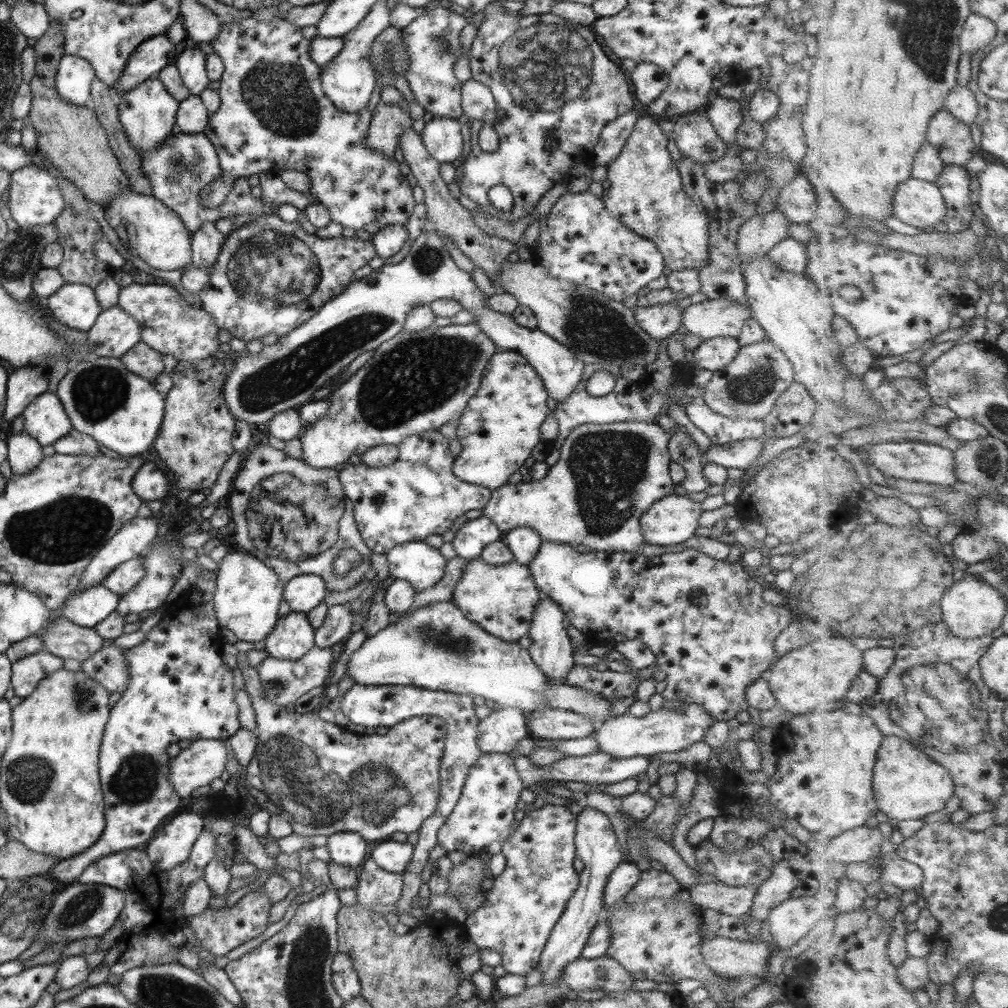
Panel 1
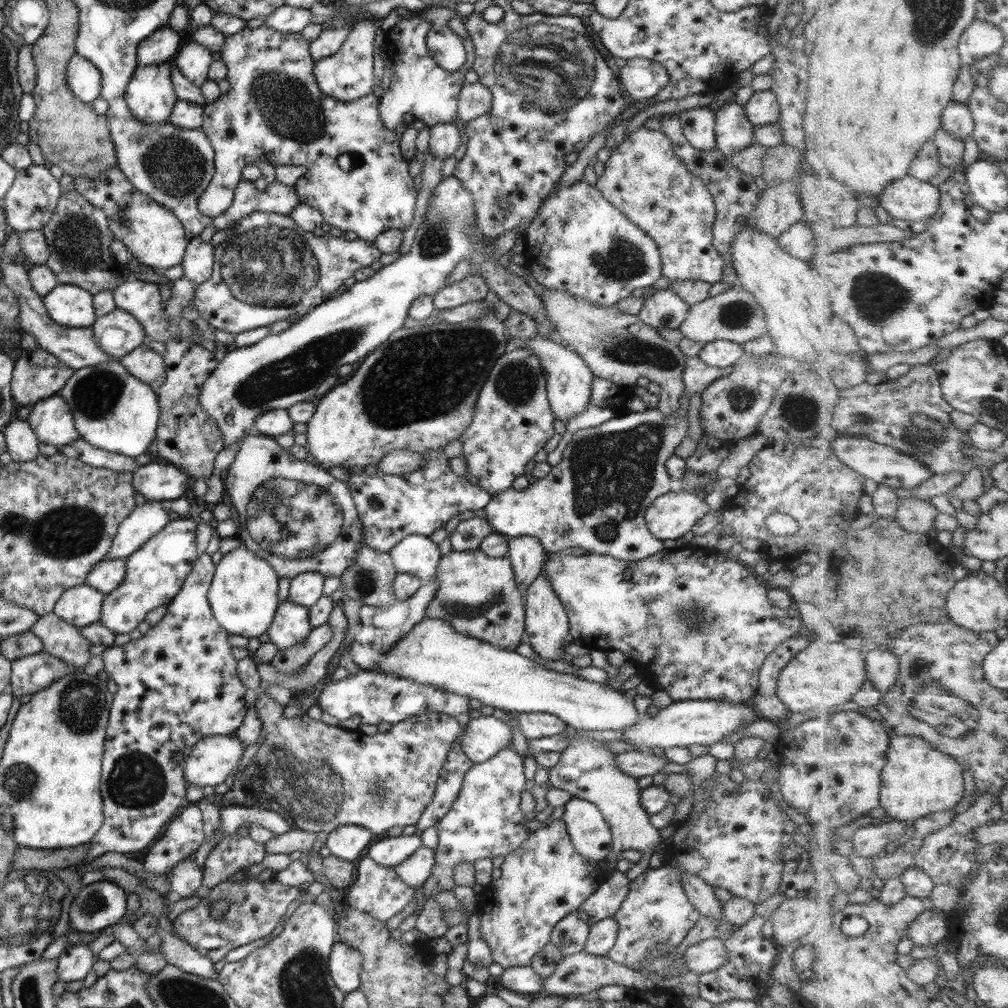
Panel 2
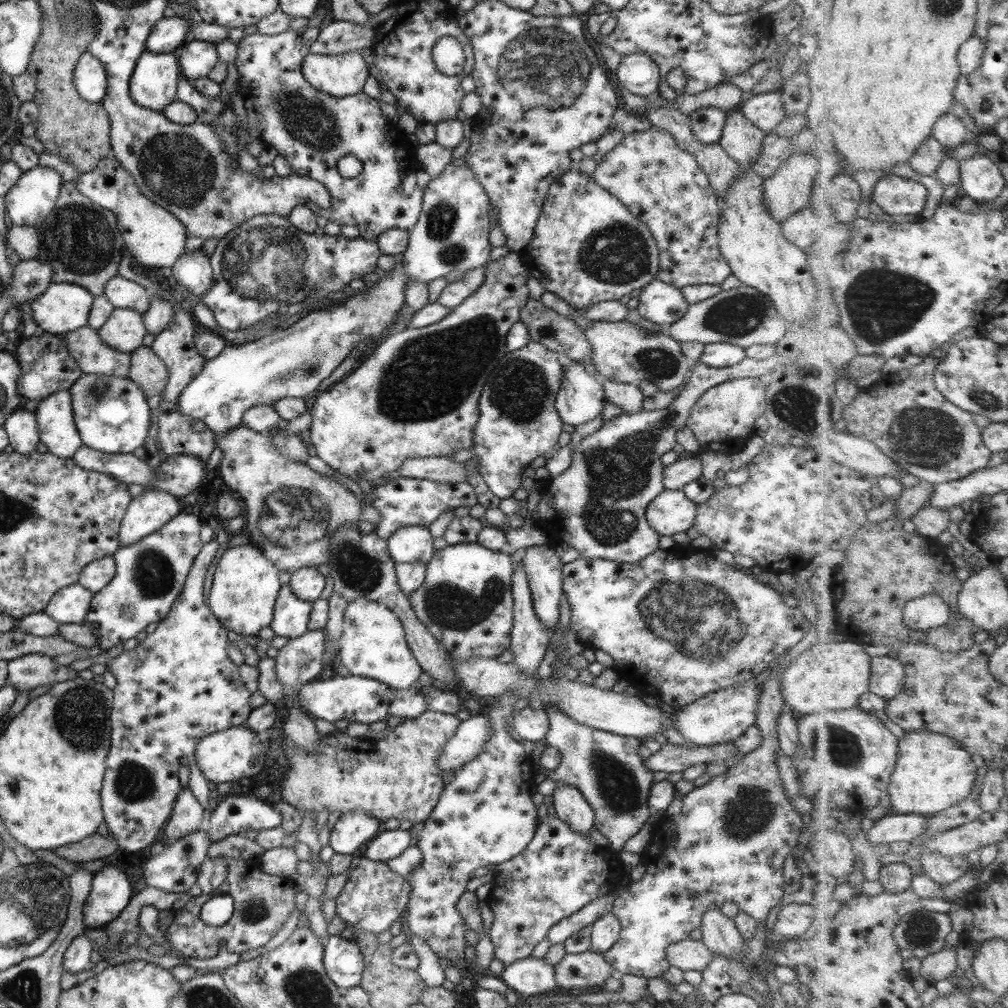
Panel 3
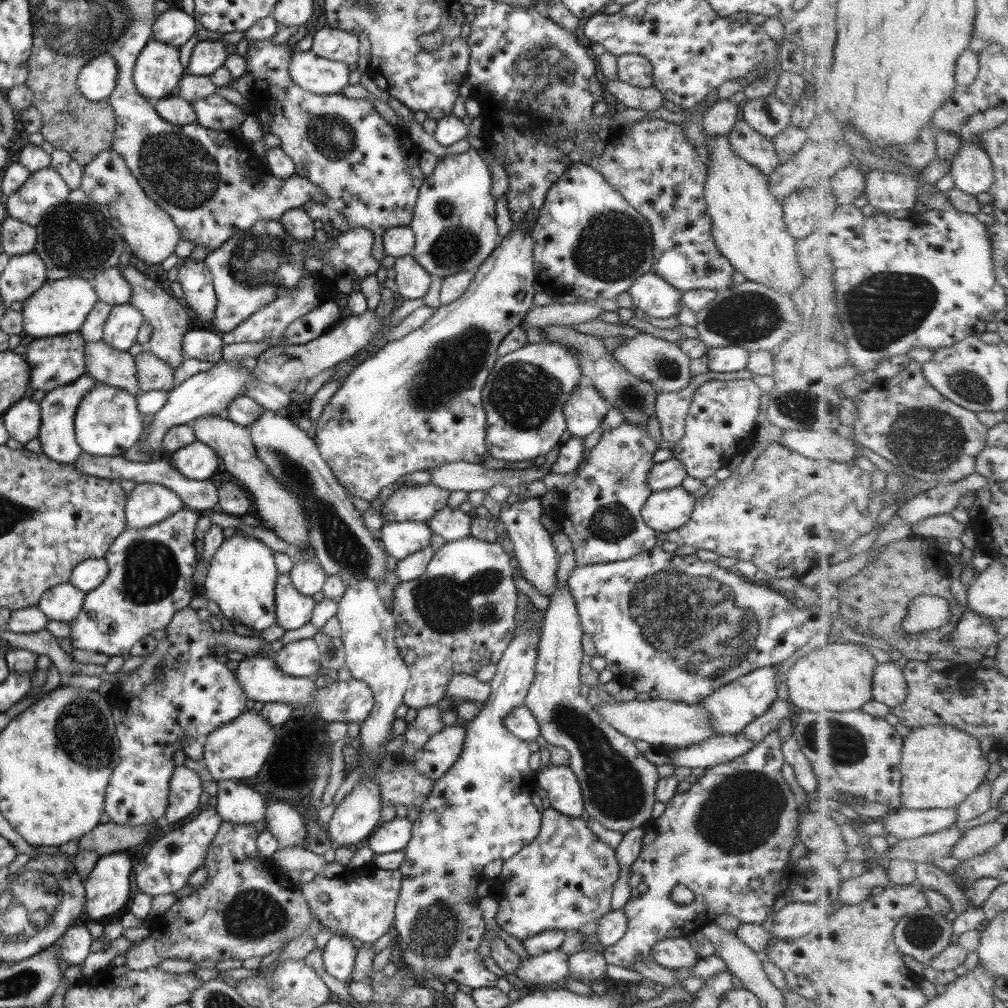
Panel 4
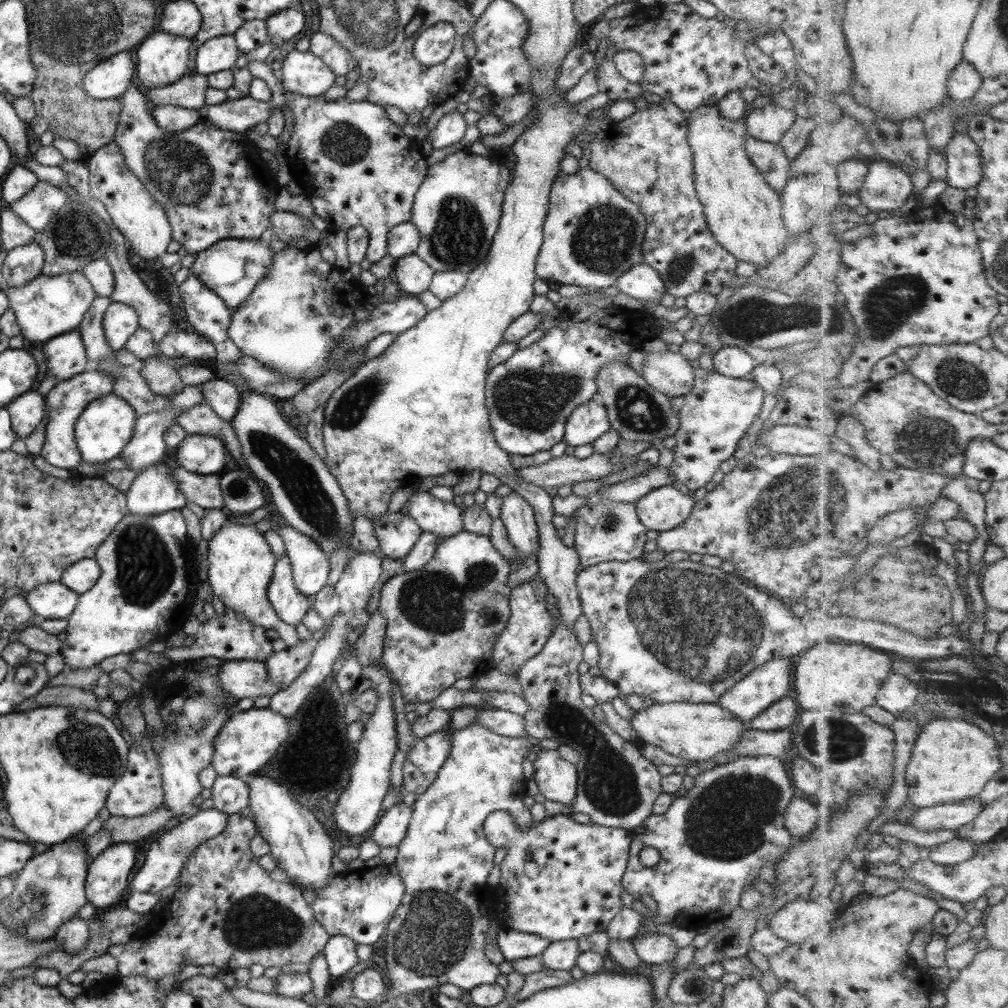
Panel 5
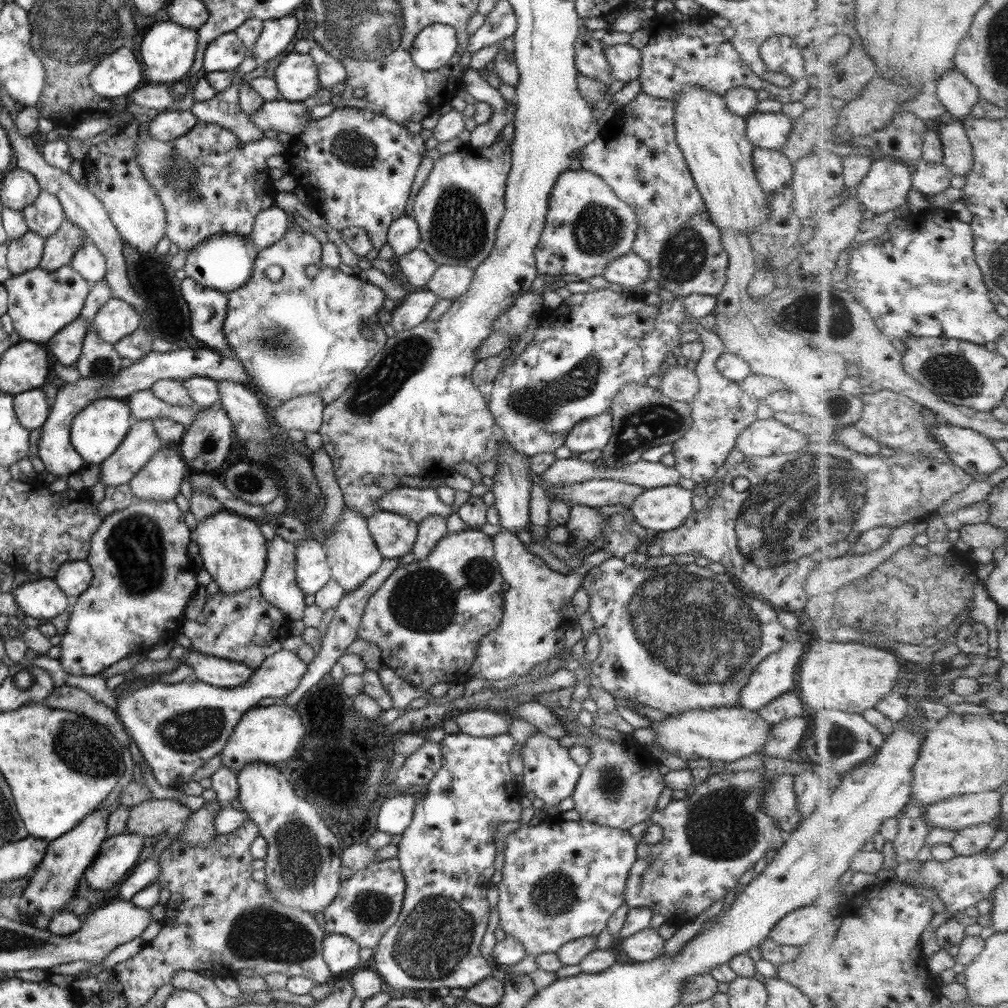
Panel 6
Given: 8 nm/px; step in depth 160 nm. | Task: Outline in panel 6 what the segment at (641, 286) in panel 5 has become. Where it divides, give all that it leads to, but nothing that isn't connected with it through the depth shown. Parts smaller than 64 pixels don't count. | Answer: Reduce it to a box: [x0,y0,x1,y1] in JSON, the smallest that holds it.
[602,250,649,290]

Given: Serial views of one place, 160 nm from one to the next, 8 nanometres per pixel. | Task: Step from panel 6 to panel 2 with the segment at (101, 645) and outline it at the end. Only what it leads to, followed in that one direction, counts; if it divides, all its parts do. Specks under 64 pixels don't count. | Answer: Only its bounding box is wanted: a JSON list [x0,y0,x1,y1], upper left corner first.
[98,516,198,635]

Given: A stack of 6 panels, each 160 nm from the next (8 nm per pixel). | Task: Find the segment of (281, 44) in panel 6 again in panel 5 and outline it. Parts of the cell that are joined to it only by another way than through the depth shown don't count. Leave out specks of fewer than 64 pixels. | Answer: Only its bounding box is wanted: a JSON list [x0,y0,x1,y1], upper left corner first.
[266,5,303,46]

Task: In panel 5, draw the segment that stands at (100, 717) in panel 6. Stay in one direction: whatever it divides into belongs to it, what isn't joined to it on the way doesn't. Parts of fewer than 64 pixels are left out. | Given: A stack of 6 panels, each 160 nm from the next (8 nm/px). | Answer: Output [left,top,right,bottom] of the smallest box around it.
[14,686,98,712]

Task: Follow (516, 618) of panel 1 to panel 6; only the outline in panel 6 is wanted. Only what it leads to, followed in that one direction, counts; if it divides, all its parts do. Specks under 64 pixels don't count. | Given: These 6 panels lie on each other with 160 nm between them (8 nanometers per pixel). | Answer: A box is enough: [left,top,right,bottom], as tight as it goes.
[355,528,504,692]

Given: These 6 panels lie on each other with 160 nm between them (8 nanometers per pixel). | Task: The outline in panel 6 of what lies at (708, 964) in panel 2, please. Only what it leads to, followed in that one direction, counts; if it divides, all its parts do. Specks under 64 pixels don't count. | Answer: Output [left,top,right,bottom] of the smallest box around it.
[619,926,664,963]

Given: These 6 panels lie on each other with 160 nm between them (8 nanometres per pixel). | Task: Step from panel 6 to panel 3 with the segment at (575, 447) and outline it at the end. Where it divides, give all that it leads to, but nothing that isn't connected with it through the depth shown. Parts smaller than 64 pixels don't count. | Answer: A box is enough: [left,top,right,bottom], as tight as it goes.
[554,360,605,427]

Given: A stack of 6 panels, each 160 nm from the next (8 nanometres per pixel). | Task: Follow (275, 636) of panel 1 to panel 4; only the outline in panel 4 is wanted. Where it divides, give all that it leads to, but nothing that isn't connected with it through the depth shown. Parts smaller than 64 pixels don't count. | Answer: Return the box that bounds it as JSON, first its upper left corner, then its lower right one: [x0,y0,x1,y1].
[274,573,313,631]

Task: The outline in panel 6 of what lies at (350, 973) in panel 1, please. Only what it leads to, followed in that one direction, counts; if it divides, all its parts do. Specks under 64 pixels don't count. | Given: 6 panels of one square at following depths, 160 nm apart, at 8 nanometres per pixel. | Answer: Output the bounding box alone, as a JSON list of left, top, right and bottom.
[322,934,359,977]

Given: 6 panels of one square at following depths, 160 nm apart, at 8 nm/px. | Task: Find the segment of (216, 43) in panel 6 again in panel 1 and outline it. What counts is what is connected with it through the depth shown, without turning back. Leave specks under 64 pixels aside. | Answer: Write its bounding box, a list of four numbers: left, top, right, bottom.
[173,46,208,95]

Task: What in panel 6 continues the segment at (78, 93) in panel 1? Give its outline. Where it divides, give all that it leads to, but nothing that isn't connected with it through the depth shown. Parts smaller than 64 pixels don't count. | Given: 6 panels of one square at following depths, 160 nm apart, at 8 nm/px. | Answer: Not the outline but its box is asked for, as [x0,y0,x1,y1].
[88,46,141,99]

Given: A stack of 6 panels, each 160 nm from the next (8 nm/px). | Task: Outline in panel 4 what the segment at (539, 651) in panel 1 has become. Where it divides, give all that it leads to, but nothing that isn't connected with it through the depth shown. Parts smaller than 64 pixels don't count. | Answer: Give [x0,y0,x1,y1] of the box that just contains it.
[497,497,559,597]

